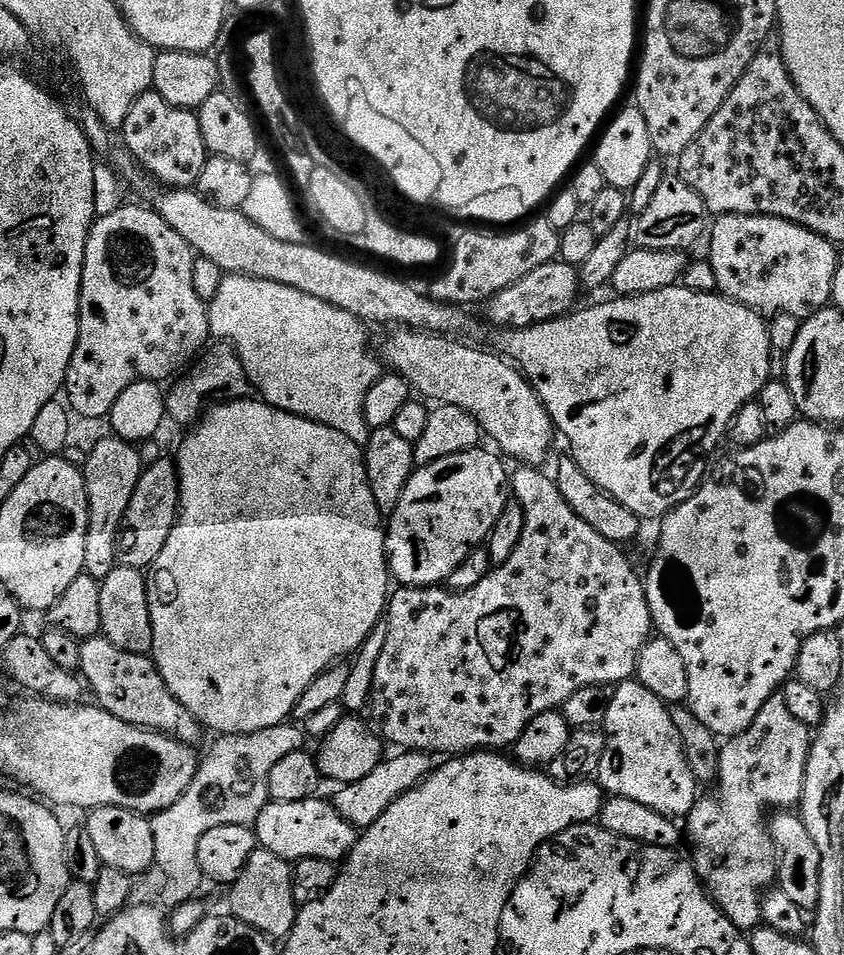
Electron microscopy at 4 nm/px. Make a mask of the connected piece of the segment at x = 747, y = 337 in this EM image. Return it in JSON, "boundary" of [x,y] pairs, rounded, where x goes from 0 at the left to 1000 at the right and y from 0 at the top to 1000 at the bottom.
{"boundary":[[[809,299],[775,304],[759,310],[736,310],[724,312],[717,318],[701,318],[698,323],[679,325],[660,335],[648,335],[627,343],[594,343],[584,347],[582,363],[596,371],[608,382],[626,395],[627,402],[634,406],[637,417],[647,425],[658,451],[673,460],[677,481],[714,515],[723,517],[742,534],[751,534],[759,542],[777,540],[786,542],[797,536],[808,526],[813,526],[828,512],[840,493],[838,477],[848,473],[853,464],[859,464],[867,440],[886,423],[899,416],[900,410],[916,397],[915,352],[910,349],[911,336],[892,323],[879,320],[873,314],[865,314],[848,306],[823,306]]]}

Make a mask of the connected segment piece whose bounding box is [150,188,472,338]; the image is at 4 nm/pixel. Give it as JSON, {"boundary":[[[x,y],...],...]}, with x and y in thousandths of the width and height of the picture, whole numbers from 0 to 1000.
{"boundary":[[[199,197],[190,199],[190,202],[178,210],[179,217],[201,237],[201,241],[207,241],[220,249],[220,253],[226,258],[232,268],[249,270],[264,283],[267,287],[276,289],[300,289],[307,293],[319,293],[329,295],[334,299],[344,299],[348,304],[358,304],[358,308],[367,308],[390,318],[400,320],[415,329],[430,335],[432,340],[441,339],[474,339],[475,345],[489,348],[505,348],[513,352],[530,352],[532,354],[544,353],[545,348],[550,348],[558,341],[559,335],[553,331],[549,321],[539,318],[526,318],[523,314],[513,314],[511,309],[496,306],[493,302],[487,302],[479,293],[473,293],[469,289],[459,289],[455,285],[449,285],[445,281],[435,281],[431,276],[421,276],[417,272],[406,272],[403,268],[392,268],[389,264],[383,264],[379,260],[368,260],[365,253],[344,255],[338,251],[325,249],[315,245],[300,232],[296,227],[289,225],[288,221],[278,218],[259,218],[250,209],[243,209],[236,200],[222,197]]]}

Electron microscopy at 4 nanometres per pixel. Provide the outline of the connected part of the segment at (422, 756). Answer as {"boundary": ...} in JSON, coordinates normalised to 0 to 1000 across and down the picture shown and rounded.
{"boundary":[[[474,785],[468,790],[470,792],[466,796],[451,796],[448,802],[443,802],[443,806],[438,806],[438,810],[434,810],[434,815],[402,822],[397,826],[398,835],[392,835],[391,841],[400,848],[400,852],[405,852],[405,857],[410,857],[410,861],[424,869],[443,865],[443,861],[448,861],[448,857],[453,857],[453,852],[457,852],[457,848],[462,848],[462,844],[476,836],[476,831],[494,825],[512,808],[514,797],[506,787]]]}

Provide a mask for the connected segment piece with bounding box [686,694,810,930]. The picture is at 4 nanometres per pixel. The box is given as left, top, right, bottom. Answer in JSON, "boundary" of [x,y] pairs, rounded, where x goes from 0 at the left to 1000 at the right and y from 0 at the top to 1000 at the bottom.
{"boundary":[[[928,727],[914,729],[908,739],[898,743],[898,752],[893,752],[889,761],[879,769],[866,772],[854,782],[853,801],[846,820],[848,830],[845,834],[831,832],[813,855],[813,875],[820,879],[818,904],[825,911],[825,917],[859,961],[878,974],[902,971],[905,937],[921,925],[922,893],[915,883],[912,851],[916,848],[938,848],[947,843],[959,782],[960,763],[936,748]]]}

